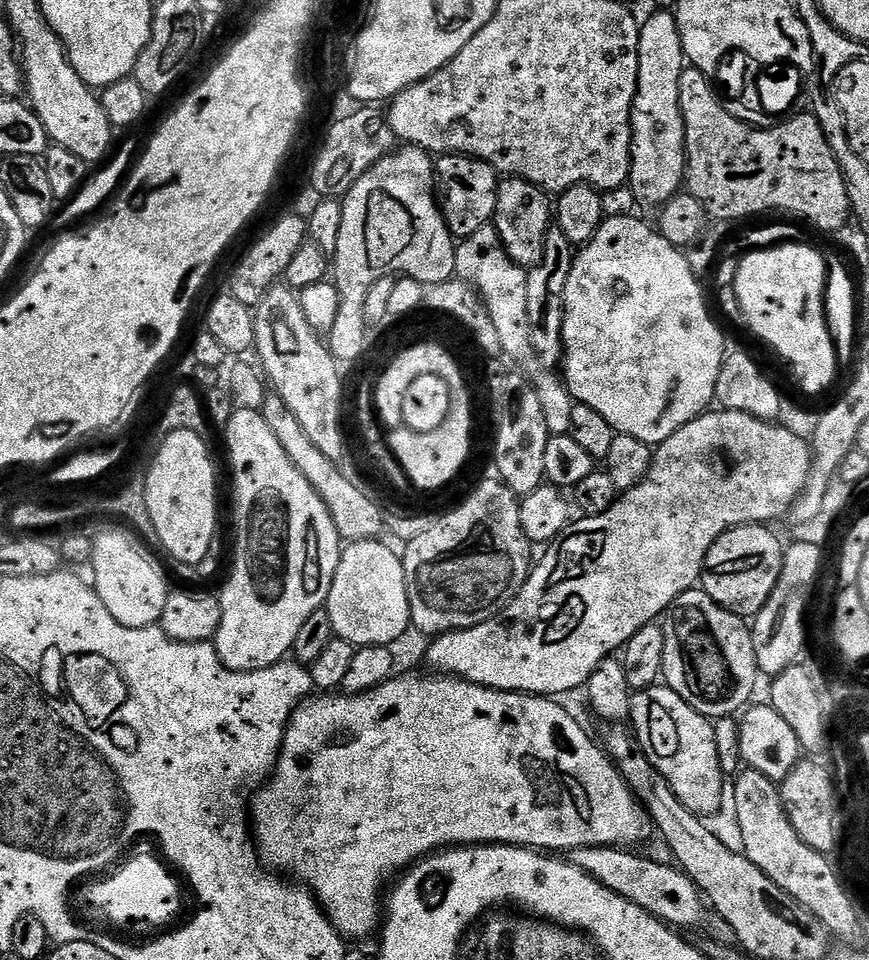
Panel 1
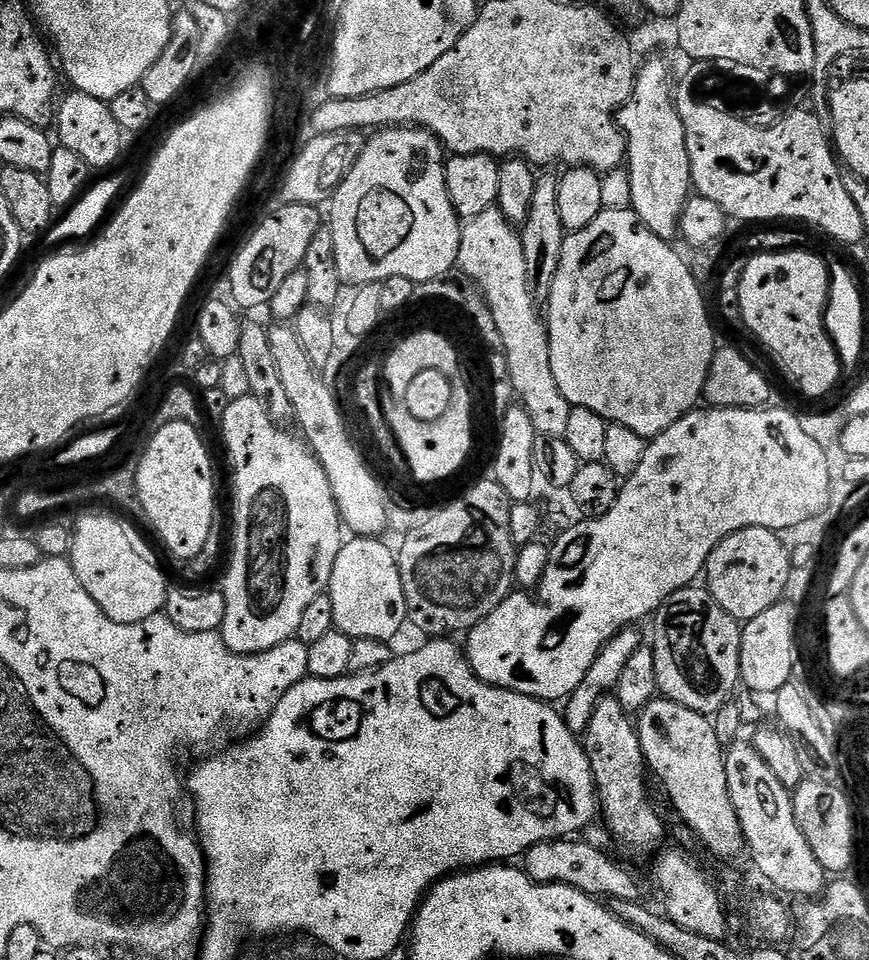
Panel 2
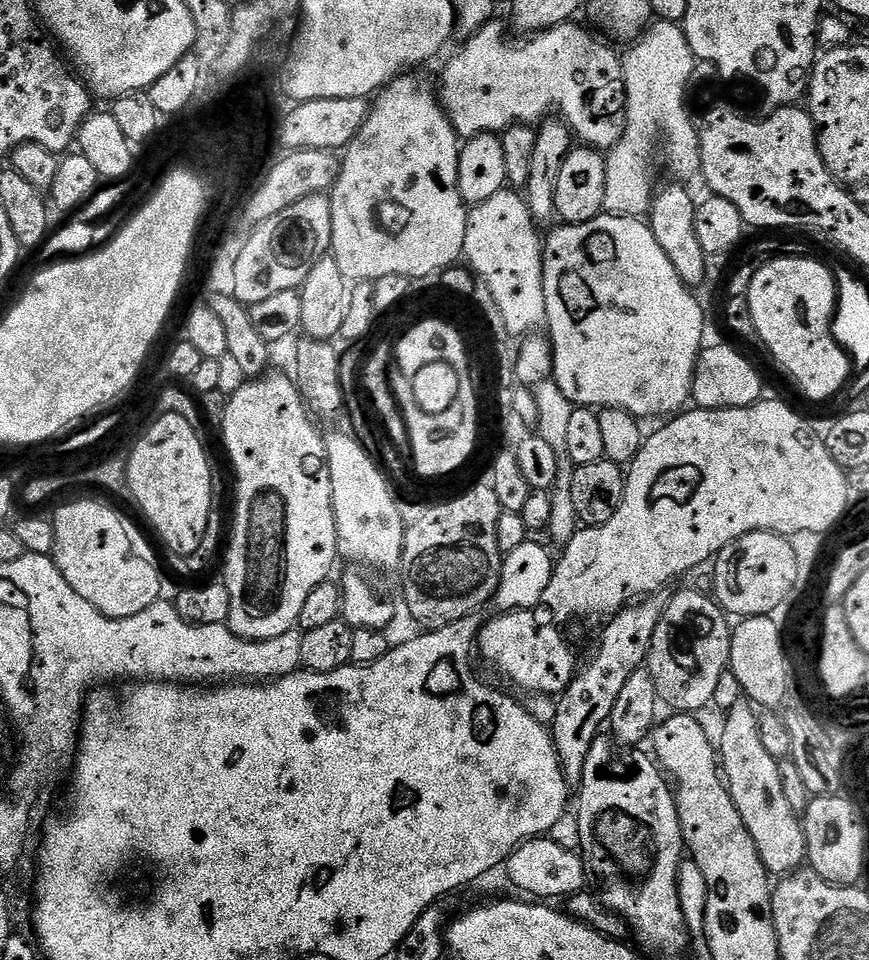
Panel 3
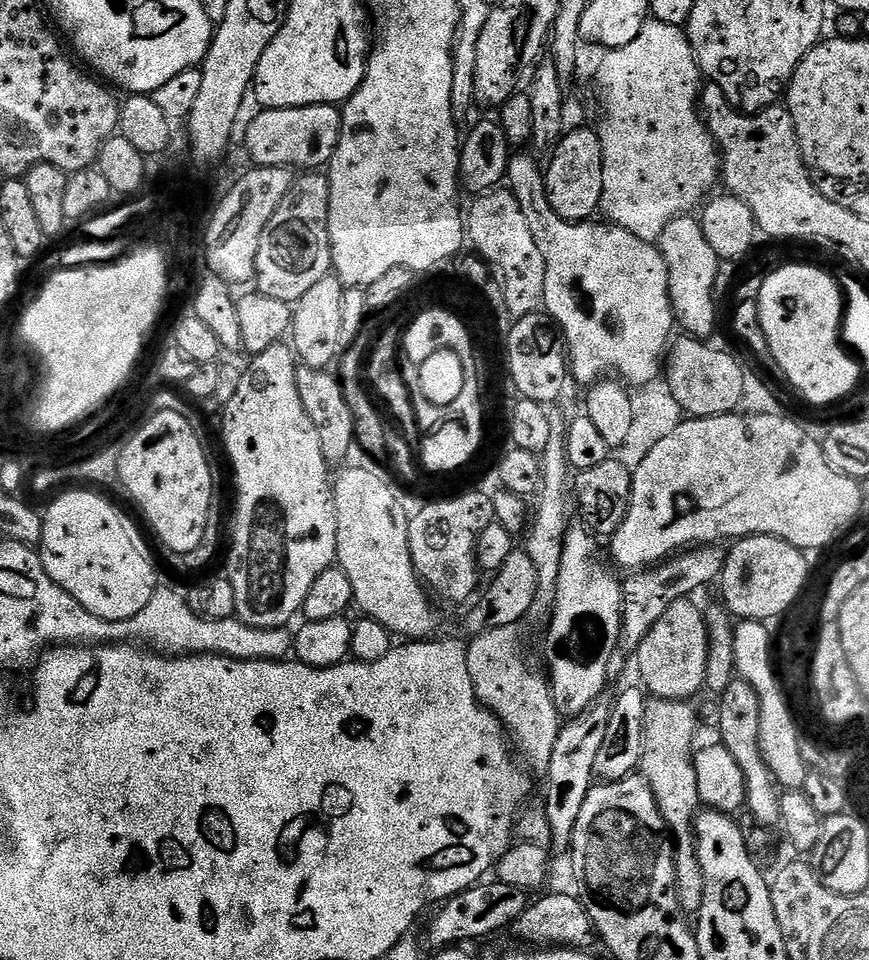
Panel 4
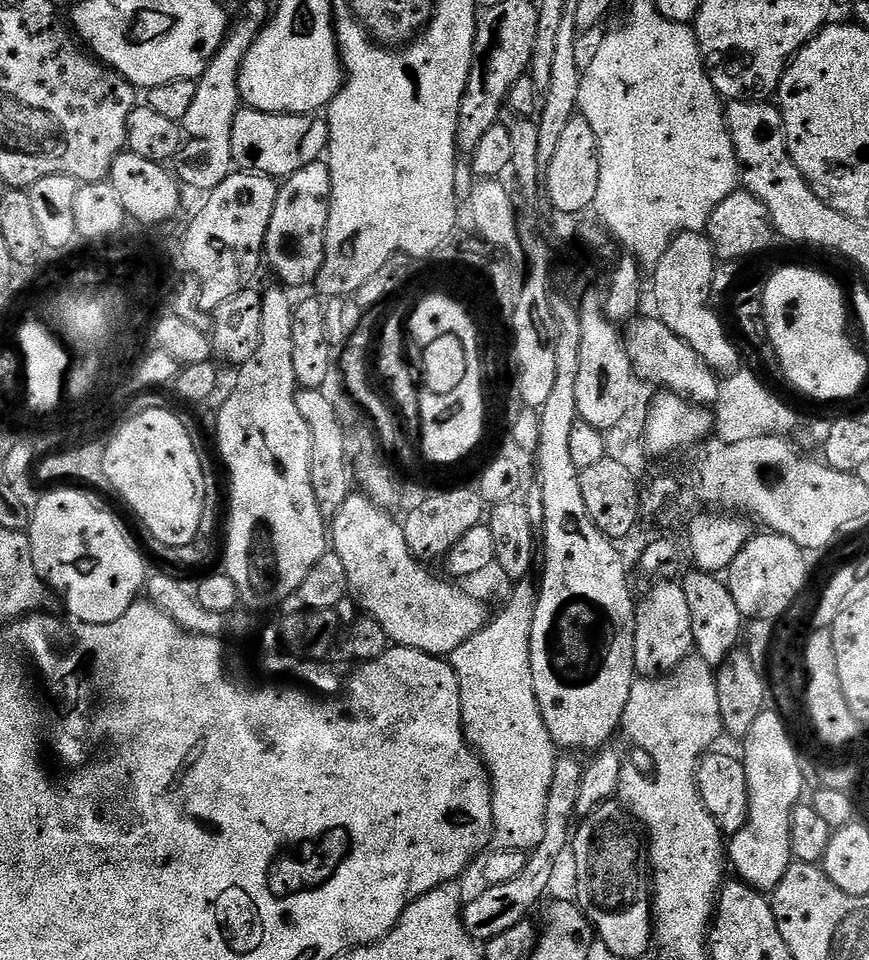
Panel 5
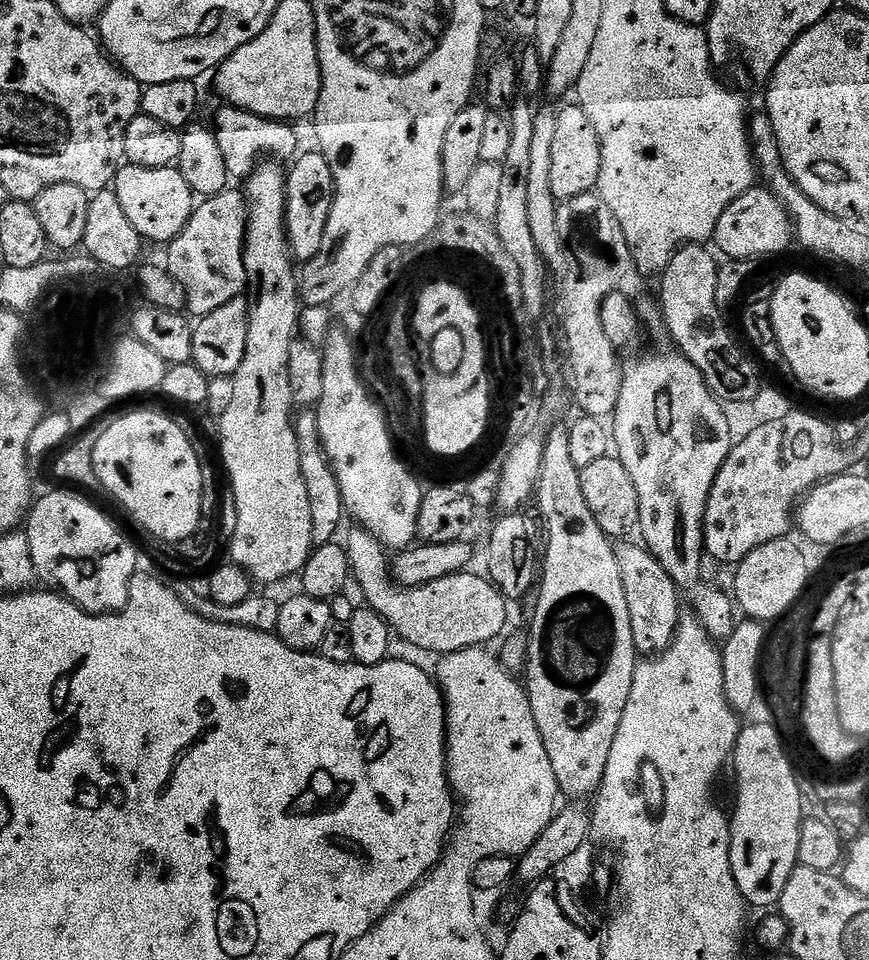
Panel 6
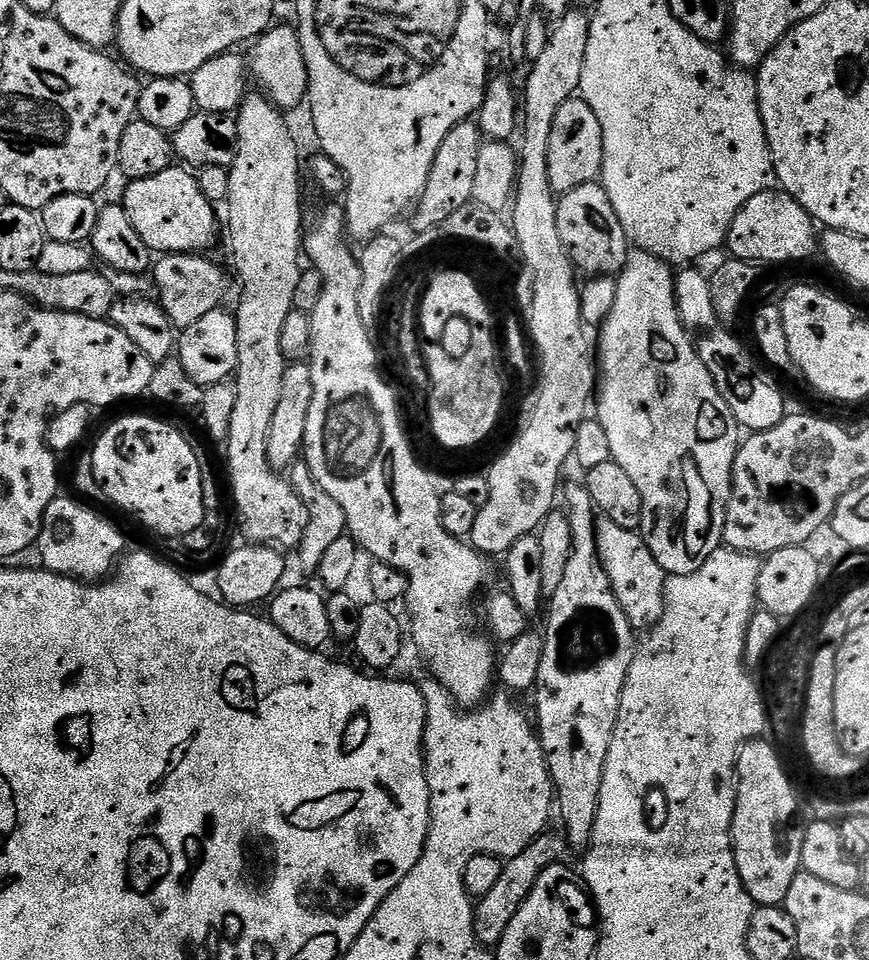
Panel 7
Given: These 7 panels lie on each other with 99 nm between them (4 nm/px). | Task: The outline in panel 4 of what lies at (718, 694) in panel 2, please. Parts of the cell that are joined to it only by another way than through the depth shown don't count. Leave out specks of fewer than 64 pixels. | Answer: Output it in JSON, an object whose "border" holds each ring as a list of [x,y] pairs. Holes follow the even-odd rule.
{"border":[[[691,599],[676,600],[662,618],[658,618],[650,634],[634,653],[636,668],[640,671],[639,683],[653,697],[661,700],[691,701],[692,696],[702,692],[706,678],[706,658],[708,657],[708,622],[705,613],[700,612]]]}

